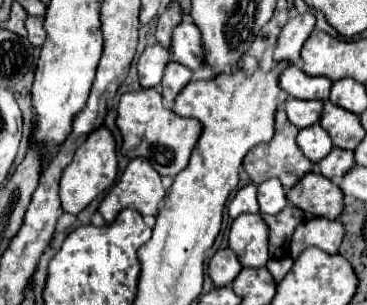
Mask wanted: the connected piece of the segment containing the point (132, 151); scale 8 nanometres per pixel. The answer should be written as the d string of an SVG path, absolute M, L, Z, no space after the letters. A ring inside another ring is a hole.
M156 88L122 94L118 104L118 128L122 132L120 154L126 158L146 158L160 176L176 176L186 168L190 152L196 146L202 124L194 118L180 118L172 110L162 106L162 94Z

